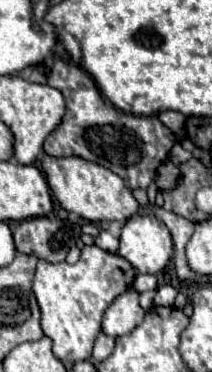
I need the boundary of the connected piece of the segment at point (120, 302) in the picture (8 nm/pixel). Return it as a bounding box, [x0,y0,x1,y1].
[103,290,145,336]

